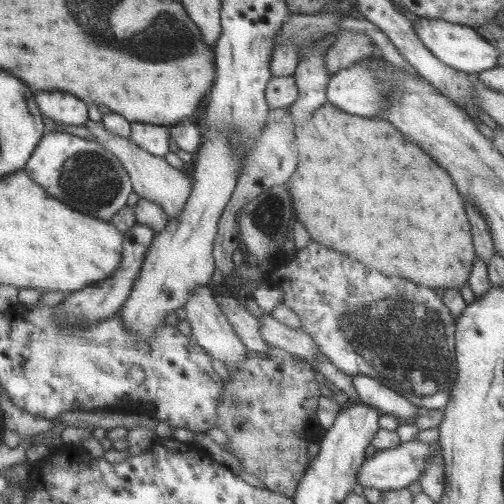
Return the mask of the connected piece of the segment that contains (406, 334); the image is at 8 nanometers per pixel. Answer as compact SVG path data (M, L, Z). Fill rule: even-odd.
M312 238L306 247L297 249L290 260L286 260L282 266L271 270L265 280L273 286L276 286L279 290L282 290L284 306L290 308L299 317L301 328L314 340L319 353L324 354L328 360L330 360L336 368L342 370L342 372L350 376L356 374L371 376L384 383L388 388L404 396L404 398L408 398L408 400L412 402L411 404L419 408L444 410L448 402L450 402L454 383L456 383L456 379L458 379L457 362L455 359L457 319L452 316L450 308L444 304L443 298L440 298L434 289L430 290L430 288L426 288L426 286L418 286L418 284L414 284L414 282L410 282L410 280L402 280L402 278L388 278L388 276L380 274L378 270L368 270L362 262L352 260L352 258L340 254L340 252L334 252L334 250L330 250L328 247L320 244L320 242L314 241Z

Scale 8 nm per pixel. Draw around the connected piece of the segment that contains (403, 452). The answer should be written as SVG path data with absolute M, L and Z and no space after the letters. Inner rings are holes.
M416 439L400 443L396 448L376 451L372 457L365 458L364 463L358 469L359 489L376 488L376 490L387 491L407 488L409 484L419 480L420 475L426 469L428 457L434 452L442 452L439 441L428 444L428 442L424 443Z

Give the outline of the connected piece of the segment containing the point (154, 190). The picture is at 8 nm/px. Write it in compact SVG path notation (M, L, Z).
M86 121L85 127L92 132L98 144L108 148L114 156L118 157L130 177L133 177L134 192L138 196L160 205L170 219L178 219L188 197L192 194L193 180L186 176L185 170L178 170L171 166L164 157L154 156L134 143L129 137L122 137L116 133L110 133L104 123Z

